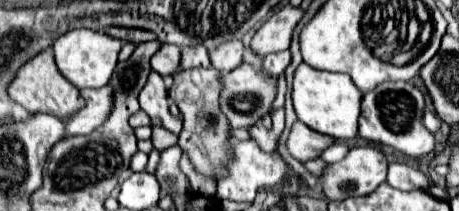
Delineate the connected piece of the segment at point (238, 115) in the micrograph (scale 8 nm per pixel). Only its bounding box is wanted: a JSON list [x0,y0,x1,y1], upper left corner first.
[221,64,277,128]

